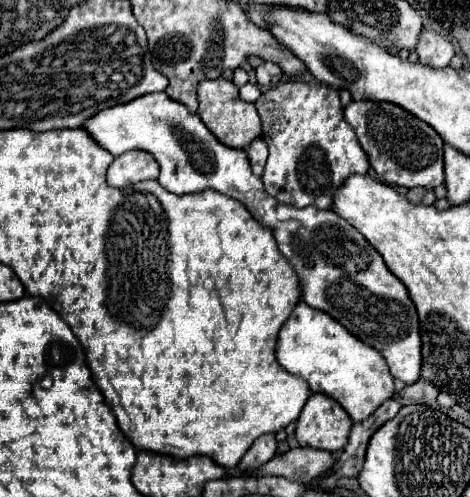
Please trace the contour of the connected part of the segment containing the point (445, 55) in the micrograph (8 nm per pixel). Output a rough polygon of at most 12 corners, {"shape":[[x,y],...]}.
{"shape":[[422,28],[420,62],[444,68],[454,46],[438,32]]}

